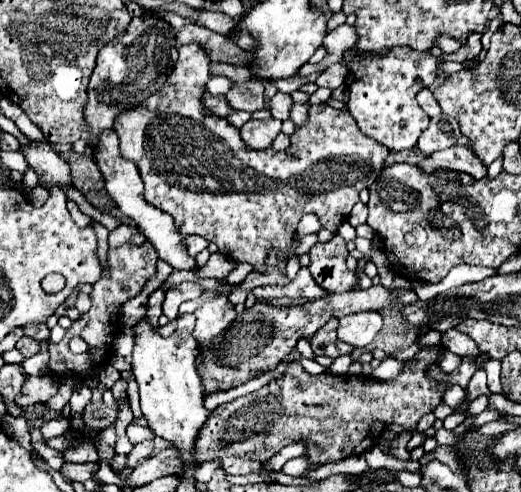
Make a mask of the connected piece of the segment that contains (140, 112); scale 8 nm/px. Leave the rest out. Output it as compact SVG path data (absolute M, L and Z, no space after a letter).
M197 43L183 45L165 85L143 103L129 109L129 113L123 111L115 119L113 129L121 139L121 153L137 165L145 183L145 201L169 213L183 237L201 235L209 243L215 243L219 253L227 255L235 263L249 263L253 265L253 271L259 273L265 273L265 261L269 253L275 251L279 271L285 275L287 249L301 217L305 213L315 213L323 229L337 233L337 227L347 219L351 207L359 201L359 191L367 189L381 173L389 149L377 145L377 141L369 137L361 137L357 123L349 117L349 111L333 109L327 103L309 105L309 120L296 128L289 149L249 149L241 141L237 127L229 125L223 117L211 115L211 111L203 107L199 97L203 95L209 77L209 57L203 47Z

